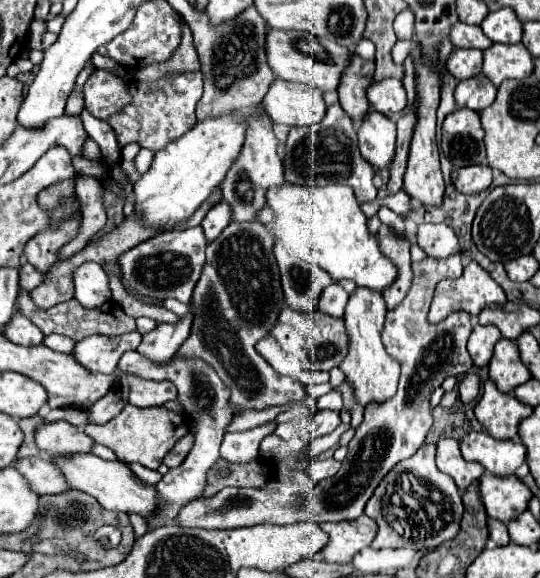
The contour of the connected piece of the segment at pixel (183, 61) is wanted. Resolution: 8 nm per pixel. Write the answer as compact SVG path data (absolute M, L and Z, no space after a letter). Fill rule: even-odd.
M184 28L182 42L176 48L176 52L172 54L172 58L166 62L150 64L148 68L136 70L134 78L140 82L152 82L152 80L160 80L164 76L172 76L176 72L196 72L198 68L200 68L200 64L198 64L196 48L192 44L192 32L190 32L190 28Z

